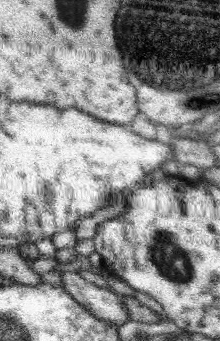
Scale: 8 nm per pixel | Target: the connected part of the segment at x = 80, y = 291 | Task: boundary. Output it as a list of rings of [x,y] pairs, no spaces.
[[[78,272],[61,273],[63,289],[81,303],[94,317],[122,325],[129,321],[121,296],[108,288],[86,281]]]

